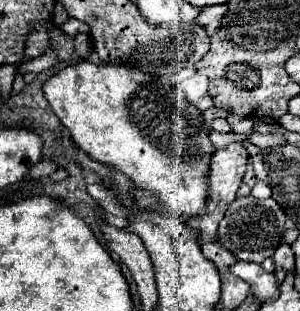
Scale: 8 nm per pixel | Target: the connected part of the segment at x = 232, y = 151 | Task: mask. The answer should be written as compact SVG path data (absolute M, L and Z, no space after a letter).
M237 142L229 144L227 148L215 150L215 154L211 156L209 174L207 174L207 212L203 216L195 216L189 220L189 226L193 230L197 230L201 236L209 236L209 238L213 238L213 242L217 242L219 222L221 222L227 206L235 200L235 192L239 190L241 178L245 174L245 166L247 166L247 150L243 144L237 144Z

